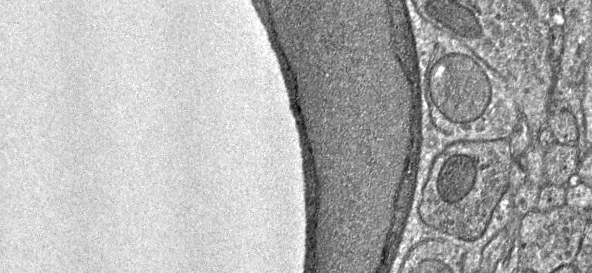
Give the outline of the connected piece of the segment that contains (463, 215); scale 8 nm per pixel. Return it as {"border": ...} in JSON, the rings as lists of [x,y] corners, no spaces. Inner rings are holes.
{"border":[[[508,139],[452,143],[432,164],[419,206],[421,219],[427,225],[466,240],[480,237],[508,187],[513,160]]]}

